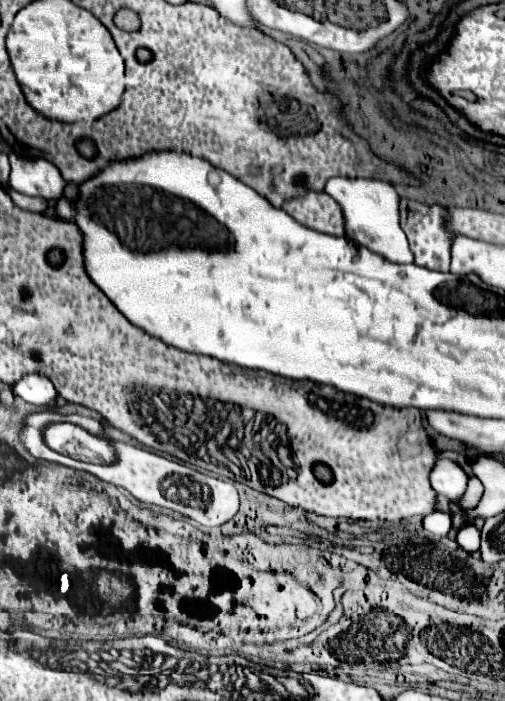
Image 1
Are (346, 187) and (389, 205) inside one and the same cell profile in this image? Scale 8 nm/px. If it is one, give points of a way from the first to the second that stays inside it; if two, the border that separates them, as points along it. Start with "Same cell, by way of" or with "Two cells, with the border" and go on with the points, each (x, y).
Same cell, by way of (384, 208)

